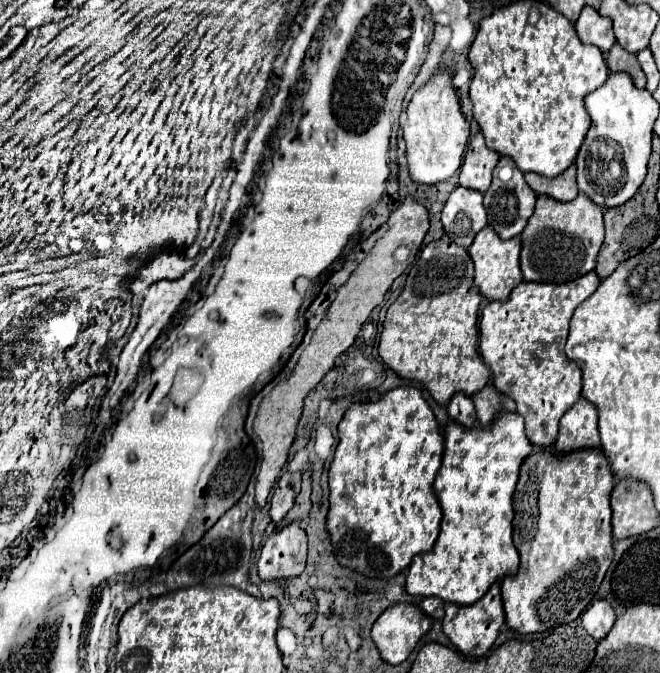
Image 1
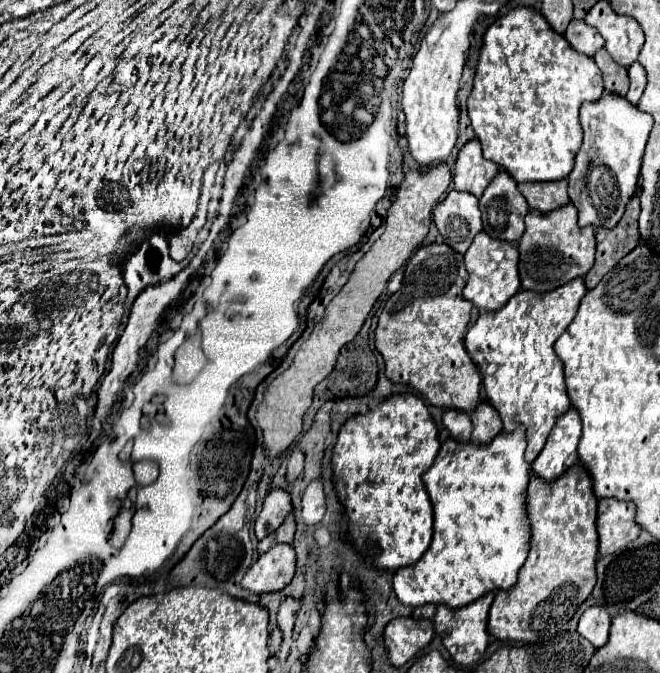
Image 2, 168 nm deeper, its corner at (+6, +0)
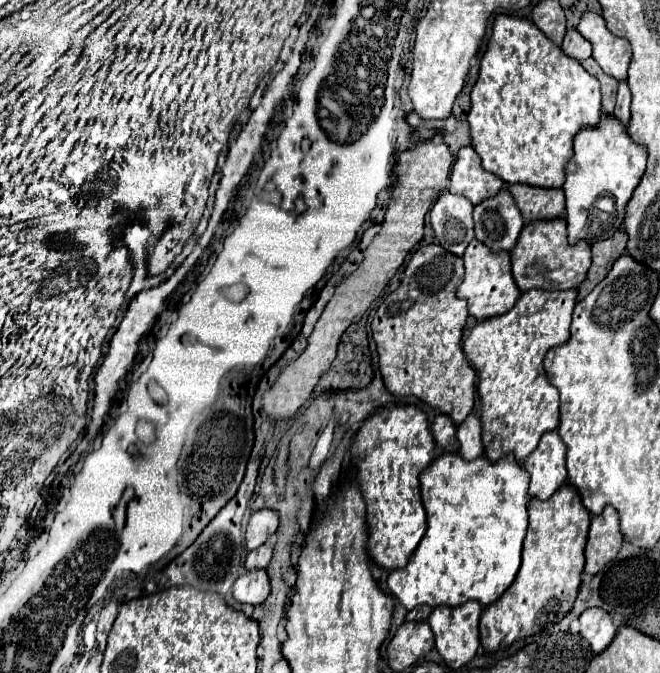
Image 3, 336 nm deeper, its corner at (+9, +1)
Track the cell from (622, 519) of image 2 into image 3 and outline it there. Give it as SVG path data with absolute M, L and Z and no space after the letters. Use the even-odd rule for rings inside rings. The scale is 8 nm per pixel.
M607 505L599 515L591 519L589 539L585 547L585 573L599 573L599 569L619 553L621 545L623 533L619 529L619 513L615 507Z

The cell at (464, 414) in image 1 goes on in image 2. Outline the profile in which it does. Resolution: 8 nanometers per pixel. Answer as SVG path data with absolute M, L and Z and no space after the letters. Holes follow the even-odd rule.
M446 410L442 422L444 422L446 430L450 432L450 436L456 442L470 442L472 422L470 422L466 412L462 412L462 410Z

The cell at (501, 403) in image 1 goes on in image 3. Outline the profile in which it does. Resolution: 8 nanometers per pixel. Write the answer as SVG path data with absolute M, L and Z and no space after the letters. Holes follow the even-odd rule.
M469 415L459 427L457 427L457 437L461 443L461 455L465 459L475 459L483 455L483 441L481 441L481 421L477 415Z

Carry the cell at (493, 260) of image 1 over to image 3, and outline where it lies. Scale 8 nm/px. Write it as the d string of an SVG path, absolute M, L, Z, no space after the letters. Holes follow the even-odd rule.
M473 239L467 245L467 251L463 255L463 261L465 261L465 279L459 285L459 289L457 289L457 297L467 299L469 313L477 321L489 319L493 315L507 313L515 305L517 297L521 295L519 287L513 281L513 275L511 275L511 259L509 259L509 253L507 251L495 253L495 251L487 249L487 245L483 245L481 241Z

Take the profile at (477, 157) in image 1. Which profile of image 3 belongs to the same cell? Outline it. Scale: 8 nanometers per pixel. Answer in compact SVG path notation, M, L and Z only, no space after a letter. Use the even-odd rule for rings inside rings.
M471 145L459 149L451 171L451 185L449 185L451 193L463 195L473 205L477 205L483 199L493 197L501 187L503 181L481 167L479 155Z

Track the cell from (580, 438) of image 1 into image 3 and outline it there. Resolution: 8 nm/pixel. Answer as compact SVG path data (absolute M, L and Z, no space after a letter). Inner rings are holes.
M547 431L537 449L523 461L523 467L529 471L529 495L537 499L549 499L557 487L567 479L565 469L567 445L559 437L559 431Z

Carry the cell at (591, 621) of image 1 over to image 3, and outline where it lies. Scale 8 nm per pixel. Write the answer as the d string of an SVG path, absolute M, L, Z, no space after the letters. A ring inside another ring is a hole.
M587 609L579 617L581 637L589 641L593 653L601 653L617 633L617 627L611 621L611 615L605 609Z

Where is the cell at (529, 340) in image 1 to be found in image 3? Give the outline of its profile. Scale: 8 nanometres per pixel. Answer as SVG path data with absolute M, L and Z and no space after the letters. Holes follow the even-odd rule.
M531 289L517 299L511 311L479 321L465 339L465 357L479 375L483 445L491 461L507 453L523 461L537 447L541 435L559 425L559 393L545 377L543 357L553 345L569 339L575 303L577 289Z

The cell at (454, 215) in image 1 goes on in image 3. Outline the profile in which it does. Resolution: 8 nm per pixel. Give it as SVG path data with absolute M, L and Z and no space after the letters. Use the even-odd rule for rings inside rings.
M445 191L431 209L431 227L439 243L455 253L463 255L465 247L473 239L473 205L463 195Z

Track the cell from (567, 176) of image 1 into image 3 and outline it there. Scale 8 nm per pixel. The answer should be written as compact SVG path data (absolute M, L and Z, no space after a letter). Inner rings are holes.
M511 185L509 187L515 203L521 209L525 223L535 219L555 219L565 215L563 189L545 189L533 185Z

